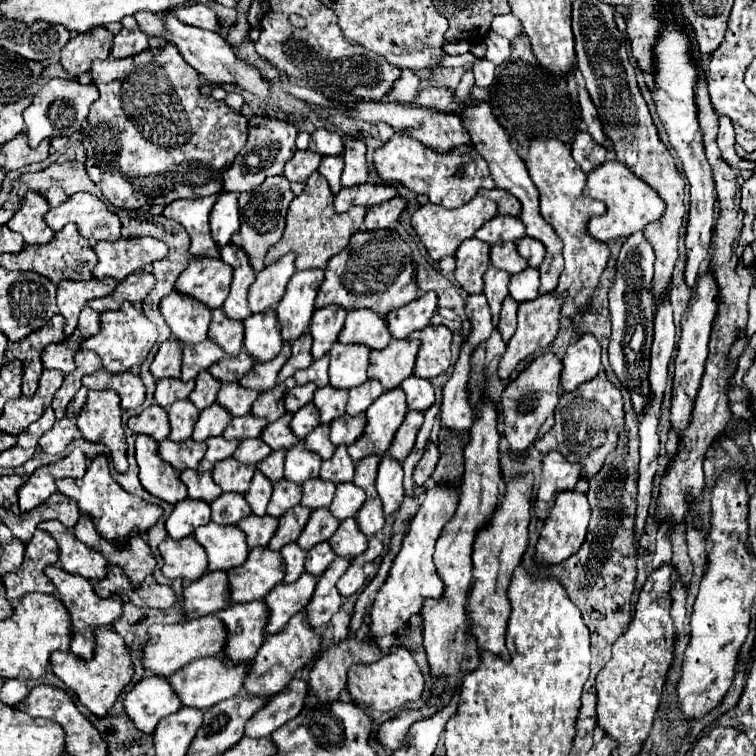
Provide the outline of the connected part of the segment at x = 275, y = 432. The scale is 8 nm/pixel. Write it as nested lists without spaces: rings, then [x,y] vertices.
[[[286,413],[276,423],[270,423],[264,429],[264,433],[262,433],[262,441],[266,445],[270,445],[274,451],[278,451],[278,449],[290,449],[290,447],[294,447],[298,443],[298,437],[292,433],[292,429],[288,425],[290,417],[292,417],[292,413]]]

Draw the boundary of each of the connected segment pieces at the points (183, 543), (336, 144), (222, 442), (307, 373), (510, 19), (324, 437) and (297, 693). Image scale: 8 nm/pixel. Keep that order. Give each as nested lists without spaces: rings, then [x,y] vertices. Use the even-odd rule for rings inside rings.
[[[192,535],[178,541],[166,537],[158,545],[158,551],[164,559],[162,575],[168,579],[196,581],[206,573],[204,549],[200,543],[196,543],[196,539],[192,539]]]
[[[320,127],[310,137],[310,151],[318,155],[340,155],[342,149],[344,149],[342,137],[336,131],[328,131]]]
[[[212,437],[212,439],[206,441],[206,445],[208,445],[208,451],[206,451],[206,455],[204,455],[204,459],[202,459],[200,467],[198,467],[200,473],[202,473],[202,471],[204,471],[204,473],[206,473],[206,471],[212,471],[212,469],[214,469],[214,463],[232,457],[232,453],[234,453],[236,447],[238,447],[236,441],[226,441],[224,437]]]
[[[324,355],[322,359],[316,359],[308,369],[296,371],[296,375],[294,375],[296,385],[314,383],[318,387],[326,387],[328,385],[328,363],[330,363],[330,357]]]
[[[508,13],[508,15],[498,15],[498,17],[494,17],[492,19],[492,31],[494,33],[498,33],[498,35],[502,35],[502,37],[506,37],[506,39],[514,39],[518,33],[520,33],[520,21],[518,19],[514,19],[514,15],[512,13]]]
[[[318,425],[306,439],[304,439],[304,445],[308,447],[308,451],[312,453],[318,453],[322,459],[330,459],[332,453],[334,453],[334,445],[330,443],[330,427],[328,425]]]
[[[292,679],[284,691],[274,695],[262,709],[258,709],[252,719],[246,723],[248,737],[268,737],[278,727],[294,719],[302,707],[304,697],[308,693],[308,685],[302,679]]]

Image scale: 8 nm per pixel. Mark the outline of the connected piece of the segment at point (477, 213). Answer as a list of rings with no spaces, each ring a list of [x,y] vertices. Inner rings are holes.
[[[476,195],[470,203],[466,203],[464,207],[458,207],[458,209],[444,209],[444,207],[438,207],[438,205],[432,205],[432,203],[428,203],[424,207],[418,207],[414,211],[414,215],[412,215],[412,227],[418,233],[420,241],[424,243],[428,255],[434,261],[440,261],[446,255],[454,255],[456,249],[458,249],[458,245],[464,239],[474,237],[474,233],[486,221],[490,221],[494,215],[496,215],[496,203],[492,199],[488,199],[488,197]]]

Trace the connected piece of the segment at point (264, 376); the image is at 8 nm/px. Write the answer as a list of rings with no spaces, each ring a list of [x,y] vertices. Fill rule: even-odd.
[[[284,343],[282,351],[276,359],[272,359],[268,363],[254,363],[252,371],[248,375],[244,375],[240,385],[246,387],[246,389],[254,389],[258,393],[276,387],[276,377],[278,377],[282,365],[288,361],[288,355],[290,355],[290,345]]]

